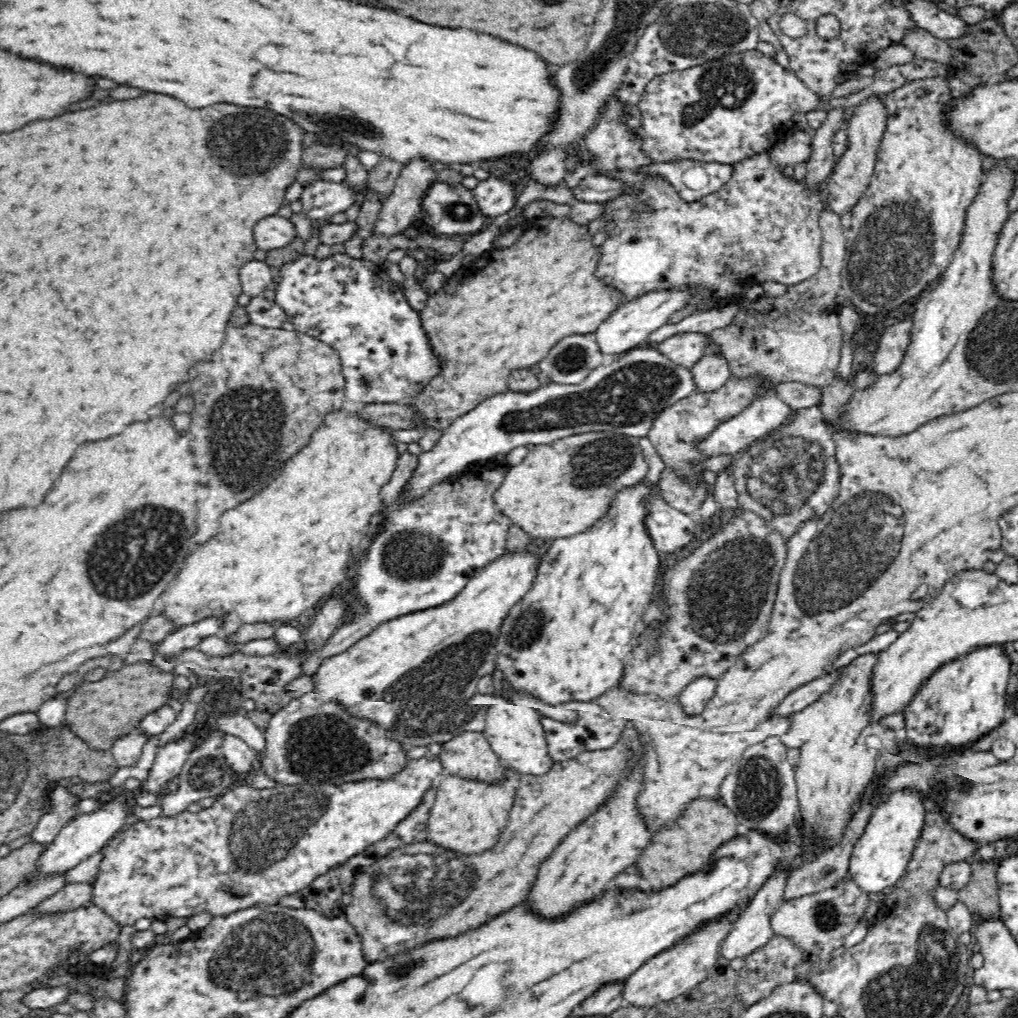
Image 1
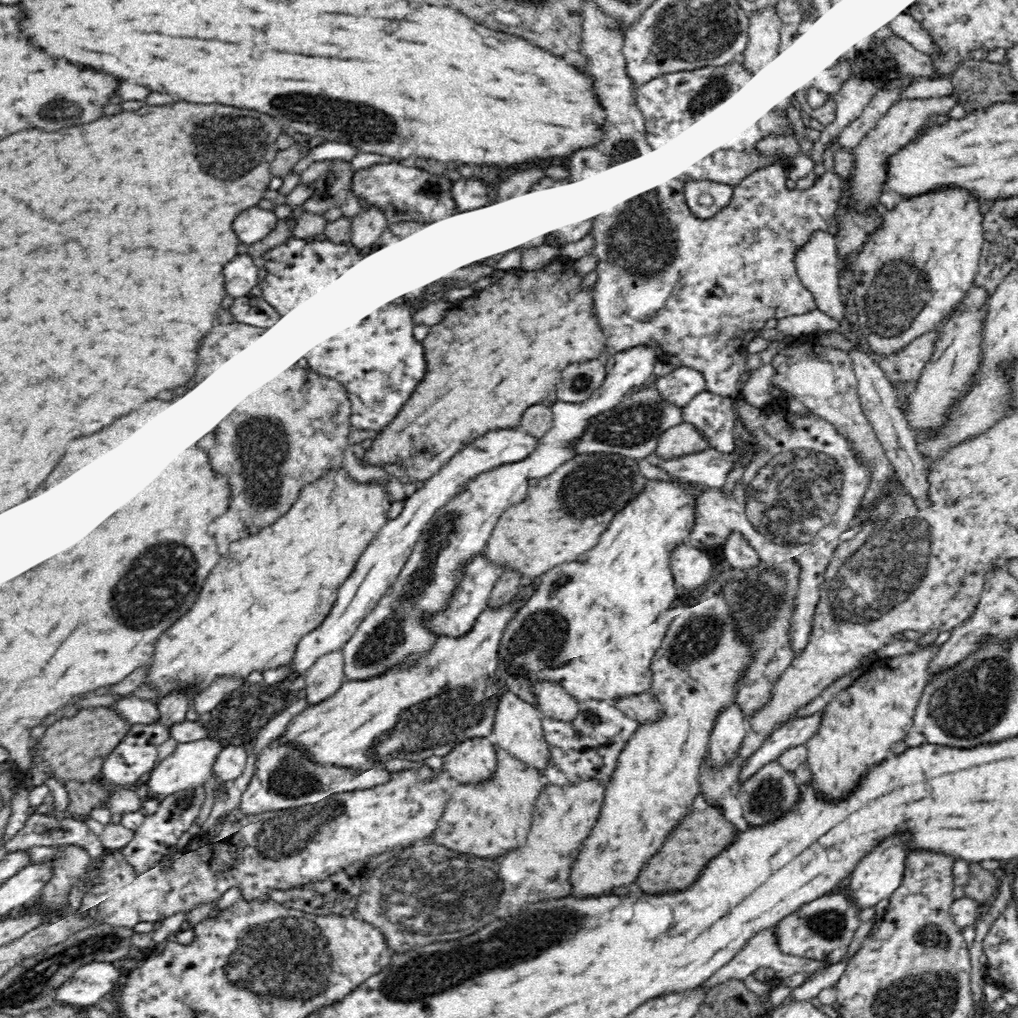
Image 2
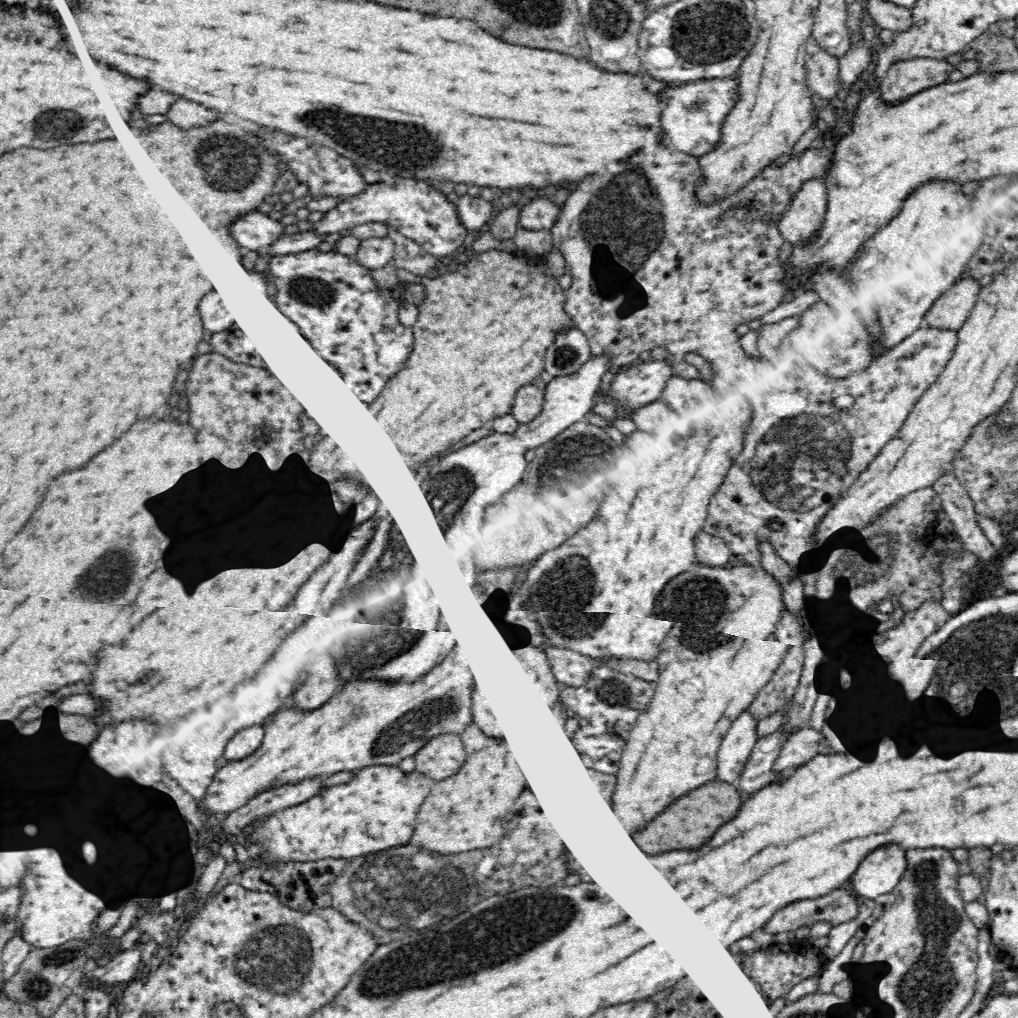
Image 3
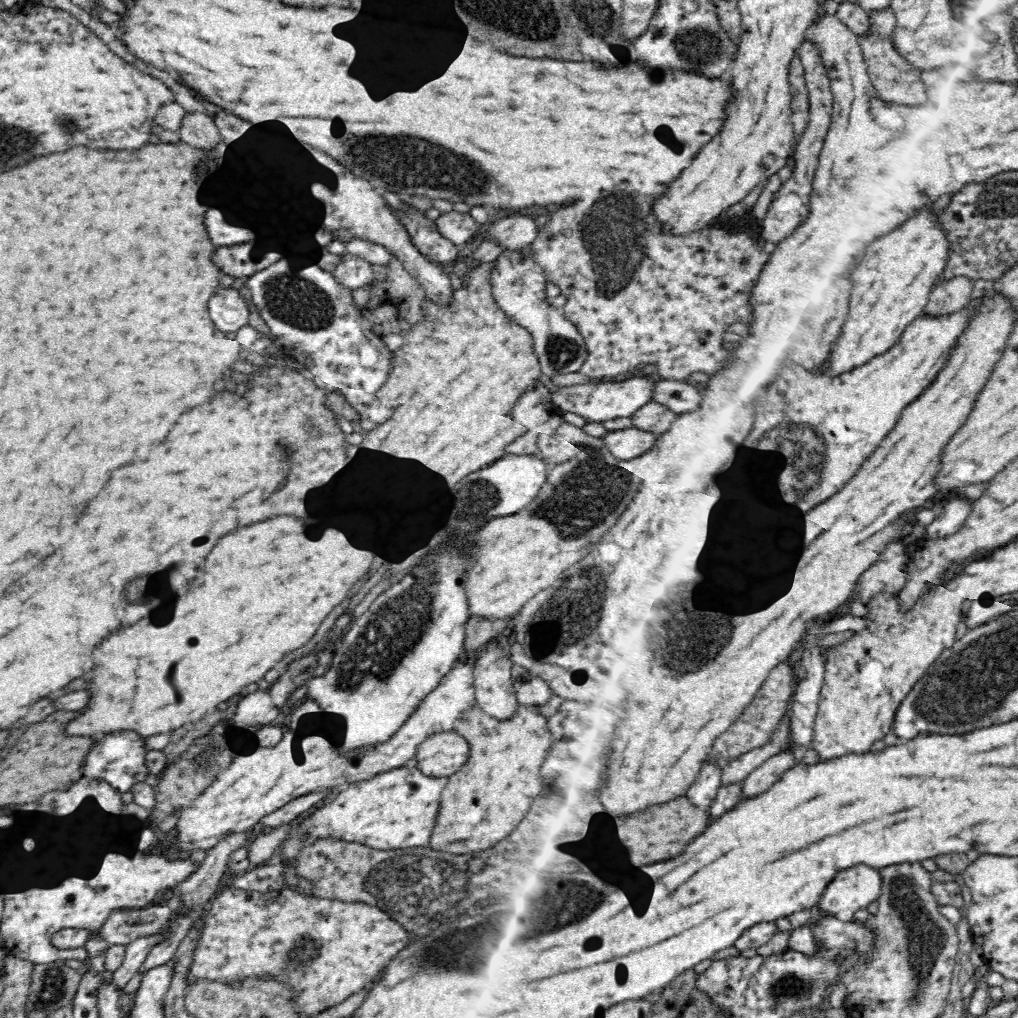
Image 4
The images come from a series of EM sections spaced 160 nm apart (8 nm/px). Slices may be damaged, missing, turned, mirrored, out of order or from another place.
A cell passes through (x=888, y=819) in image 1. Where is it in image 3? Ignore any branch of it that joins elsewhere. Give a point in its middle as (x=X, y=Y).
(x=880, y=873)

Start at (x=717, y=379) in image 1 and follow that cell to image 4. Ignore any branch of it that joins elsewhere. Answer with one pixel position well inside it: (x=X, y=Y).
(x=680, y=397)

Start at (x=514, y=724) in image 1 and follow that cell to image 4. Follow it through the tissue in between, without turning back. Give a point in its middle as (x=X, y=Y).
(x=494, y=688)

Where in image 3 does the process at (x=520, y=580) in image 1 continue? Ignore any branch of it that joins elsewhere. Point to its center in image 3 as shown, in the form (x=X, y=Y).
(x=367, y=724)

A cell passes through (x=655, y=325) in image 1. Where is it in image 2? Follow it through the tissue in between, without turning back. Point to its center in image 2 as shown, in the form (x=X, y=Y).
(x=395, y=635)

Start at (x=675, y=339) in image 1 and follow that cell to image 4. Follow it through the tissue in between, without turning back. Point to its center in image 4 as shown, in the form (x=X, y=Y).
(x=597, y=402)

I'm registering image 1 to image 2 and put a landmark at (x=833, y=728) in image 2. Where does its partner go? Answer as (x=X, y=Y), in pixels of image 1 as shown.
(x=801, y=718)

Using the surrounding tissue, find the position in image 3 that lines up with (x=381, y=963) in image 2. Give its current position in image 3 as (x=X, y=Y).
(x=353, y=965)

